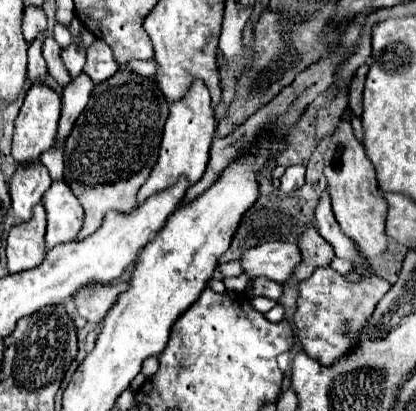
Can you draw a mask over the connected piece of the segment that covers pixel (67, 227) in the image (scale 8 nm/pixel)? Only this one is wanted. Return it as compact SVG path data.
M55 180L45 192L43 206L47 212L47 248L71 242L83 224L83 206L63 180Z

